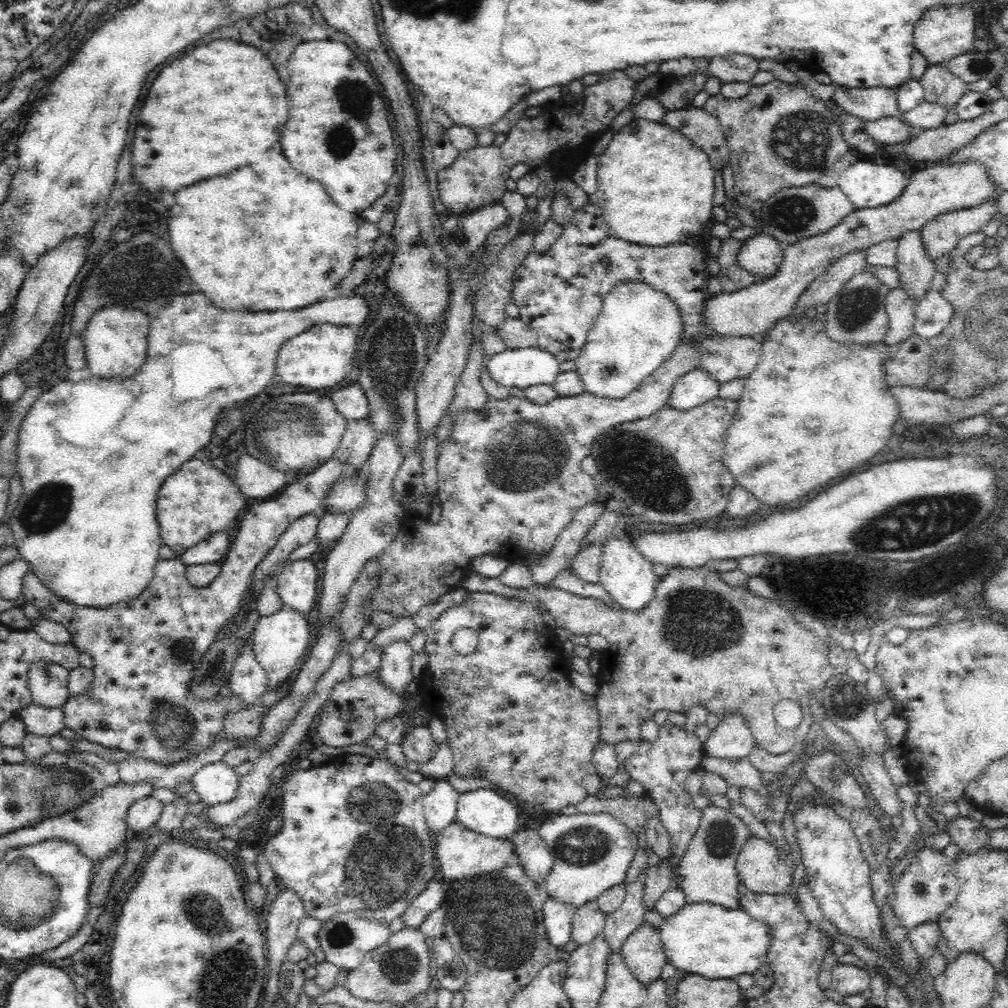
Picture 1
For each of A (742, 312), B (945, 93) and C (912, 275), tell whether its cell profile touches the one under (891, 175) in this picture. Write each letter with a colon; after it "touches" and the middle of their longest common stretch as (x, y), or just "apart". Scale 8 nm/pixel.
A: touches (888, 202)
B: apart
C: apart

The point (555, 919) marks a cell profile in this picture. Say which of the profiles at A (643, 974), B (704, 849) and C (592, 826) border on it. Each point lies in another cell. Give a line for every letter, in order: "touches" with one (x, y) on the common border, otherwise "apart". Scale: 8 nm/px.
A: apart
B: apart
C: touches (561, 901)

